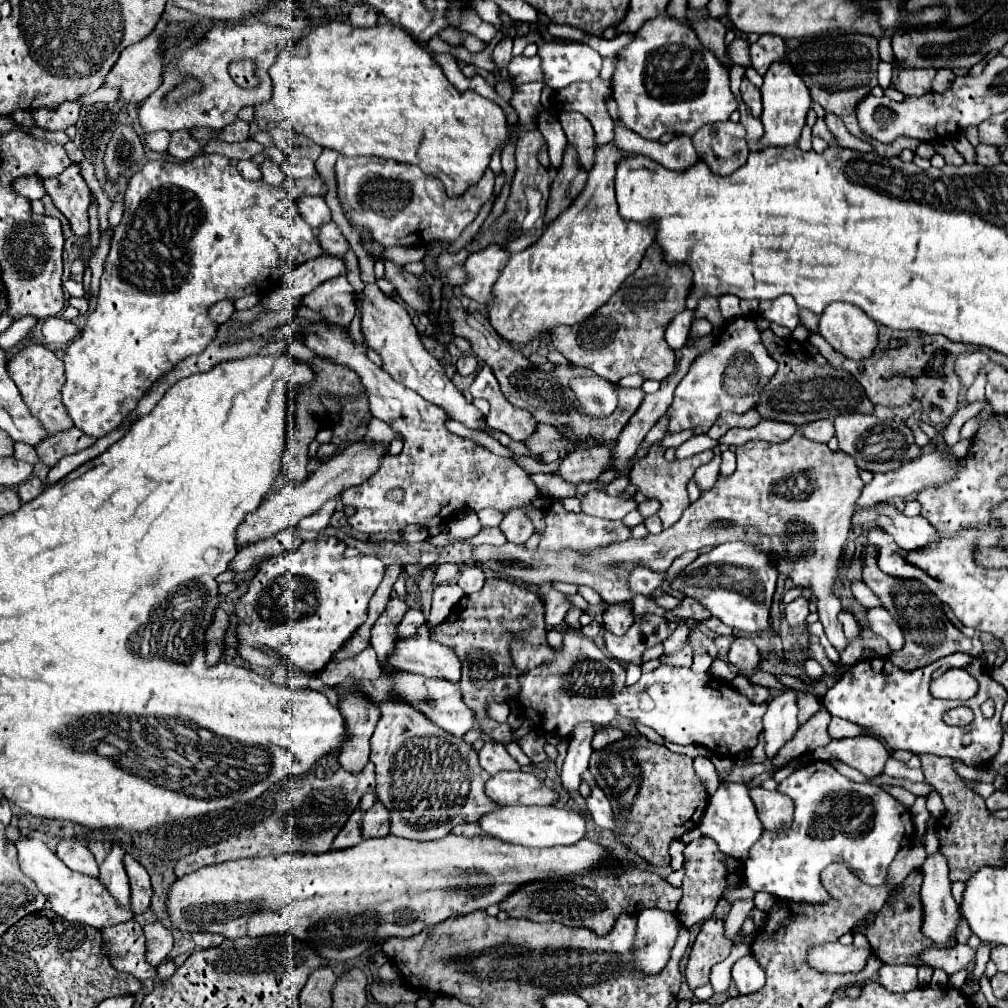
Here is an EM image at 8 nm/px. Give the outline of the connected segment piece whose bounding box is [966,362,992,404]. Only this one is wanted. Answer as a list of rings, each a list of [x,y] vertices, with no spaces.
[[[992,362],[986,364],[979,372],[978,379],[974,381],[972,386],[967,390],[966,401],[968,404],[971,404],[976,401],[984,401],[985,399],[985,386],[986,386],[986,377],[991,368]]]

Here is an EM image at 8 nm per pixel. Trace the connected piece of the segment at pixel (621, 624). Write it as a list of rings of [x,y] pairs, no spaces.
[[[611,604],[603,612],[603,628],[611,630],[617,636],[623,636],[633,622],[635,622],[633,610],[627,604]]]

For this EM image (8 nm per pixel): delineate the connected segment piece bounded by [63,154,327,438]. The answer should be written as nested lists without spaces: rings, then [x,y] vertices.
[[[203,154],[189,162],[169,162],[169,160],[147,162],[139,172],[135,172],[131,176],[127,192],[125,192],[125,216],[121,220],[121,224],[113,230],[111,250],[105,258],[105,270],[101,276],[101,292],[97,296],[97,308],[95,308],[95,312],[91,312],[87,316],[81,336],[75,338],[67,346],[65,358],[63,358],[65,376],[67,376],[67,382],[63,386],[63,404],[67,406],[67,412],[71,414],[75,426],[93,438],[101,438],[107,432],[111,432],[113,428],[117,428],[127,418],[127,414],[131,414],[137,408],[137,402],[147,394],[147,390],[157,382],[157,378],[161,378],[169,370],[173,370],[183,358],[191,356],[191,354],[199,354],[201,350],[205,350],[211,344],[211,338],[215,338],[215,334],[217,334],[217,324],[211,322],[211,318],[207,314],[211,304],[215,304],[219,300],[239,300],[249,294],[261,294],[263,290],[267,290],[269,282],[277,282],[279,278],[283,278],[283,274],[287,274],[287,270],[293,270],[295,266],[321,256],[323,248],[319,246],[315,232],[307,226],[307,222],[303,222],[303,218],[297,210],[297,200],[303,194],[305,196],[325,196],[325,192],[327,192],[327,184],[323,182],[323,178],[319,174],[313,174],[303,180],[287,178],[285,186],[281,186],[281,188],[275,188],[263,180],[257,180],[257,182],[245,180],[237,172],[237,168],[229,164],[229,158],[225,158],[221,154]]]

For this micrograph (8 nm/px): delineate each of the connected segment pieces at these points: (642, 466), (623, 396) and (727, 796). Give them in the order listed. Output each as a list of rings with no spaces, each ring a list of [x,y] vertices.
[[[653,444],[647,458],[643,458],[641,462],[637,462],[631,470],[631,480],[633,484],[639,488],[639,492],[643,492],[647,498],[657,498],[661,502],[661,510],[659,510],[659,518],[661,518],[661,524],[663,528],[669,528],[673,526],[683,510],[689,506],[689,496],[687,496],[687,482],[693,478],[693,472],[711,462],[713,458],[713,450],[703,450],[691,458],[685,458],[685,460],[673,460],[673,462],[667,462],[663,458],[663,452],[659,452],[659,444]]]
[[[441,290],[441,298],[449,300],[449,320],[451,320],[451,334],[465,338],[471,342],[473,352],[493,370],[495,378],[501,384],[501,392],[505,394],[505,398],[509,402],[513,402],[513,406],[521,406],[525,410],[529,410],[537,422],[541,424],[553,424],[559,432],[567,434],[567,436],[577,436],[577,438],[587,438],[587,436],[597,436],[599,440],[603,440],[603,444],[611,444],[617,440],[619,432],[623,430],[623,426],[629,422],[629,418],[635,414],[635,410],[641,404],[641,398],[645,396],[645,392],[641,388],[633,390],[633,388],[619,388],[619,406],[617,410],[607,416],[607,418],[589,418],[589,416],[581,416],[575,410],[575,398],[569,390],[569,380],[577,378],[577,376],[587,376],[591,372],[585,372],[583,368],[577,368],[573,364],[561,364],[555,366],[551,362],[545,362],[541,366],[533,366],[519,350],[513,350],[513,346],[503,340],[489,324],[487,324],[487,332],[475,330],[465,322],[465,314],[463,306],[459,304],[459,300],[455,298],[453,290]]]
[[[721,782],[719,788],[709,796],[709,802],[707,802],[705,814],[701,818],[699,830],[703,836],[713,838],[719,844],[721,852],[725,852],[733,858],[739,858],[739,860],[747,860],[749,848],[761,838],[761,832],[763,832],[755,804],[749,796],[749,788],[745,784]]]

